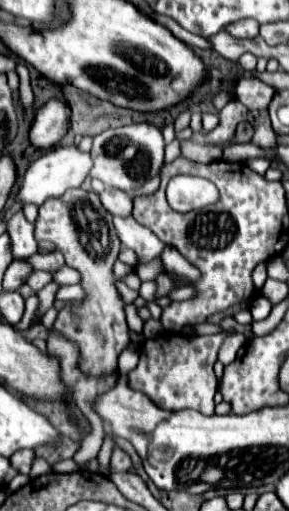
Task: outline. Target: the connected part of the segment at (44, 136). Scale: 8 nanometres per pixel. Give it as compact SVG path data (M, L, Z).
M51 97L37 113L29 131L29 141L37 149L55 147L69 131L70 110L59 97Z

